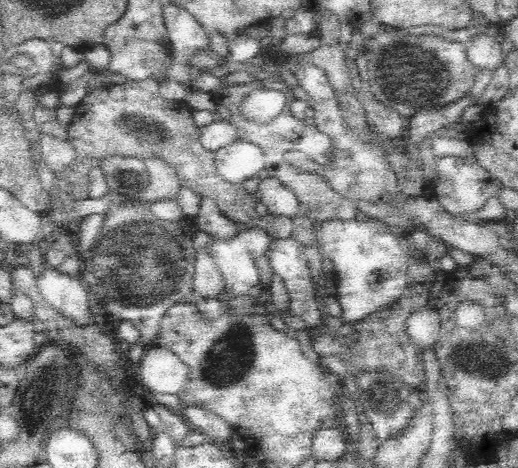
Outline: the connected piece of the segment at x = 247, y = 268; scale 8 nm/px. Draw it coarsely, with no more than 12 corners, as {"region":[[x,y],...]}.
{"region":[[259,225],[225,241],[195,233],[195,249],[209,249],[223,277],[223,295],[235,299],[261,283],[257,257],[271,237]]}

